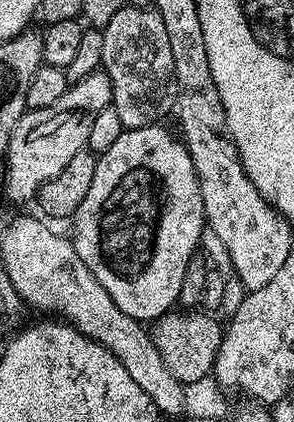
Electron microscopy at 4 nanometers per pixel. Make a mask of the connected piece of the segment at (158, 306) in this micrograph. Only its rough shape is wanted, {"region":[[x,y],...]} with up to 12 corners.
{"region":[[126,128],[71,240],[123,315],[178,304],[207,229],[184,140]]}

